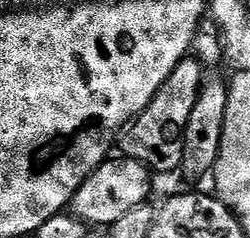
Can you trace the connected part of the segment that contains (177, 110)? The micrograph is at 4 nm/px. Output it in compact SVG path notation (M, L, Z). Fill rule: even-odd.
M188 58L181 63L179 63L175 69L173 70L173 74L169 74L169 78L164 82L161 86L161 90L157 90L157 94L153 98L153 102L149 102L149 106L147 109L143 111L142 114L135 117L133 123L126 129L125 137L127 136L127 141L124 142L123 148L128 157L132 160L136 160L137 162L144 164L146 168L150 168L152 173L159 174L159 172L176 172L178 173L180 169L183 167L183 139L185 138L185 126L189 122L189 114L193 114L193 110L195 109L195 104L199 101L201 95L201 89L204 87L205 84L205 72L204 69L201 67L198 60L194 58Z

